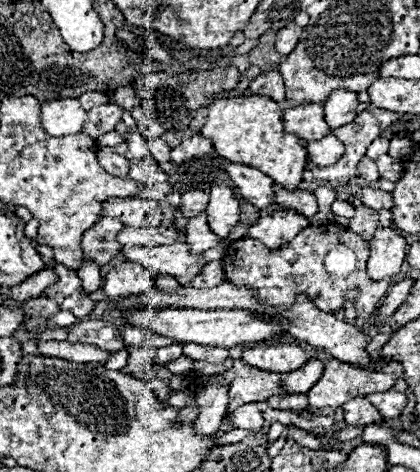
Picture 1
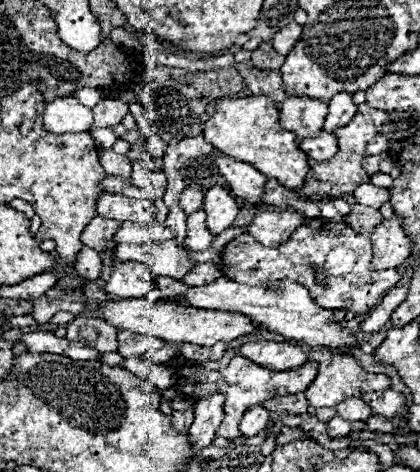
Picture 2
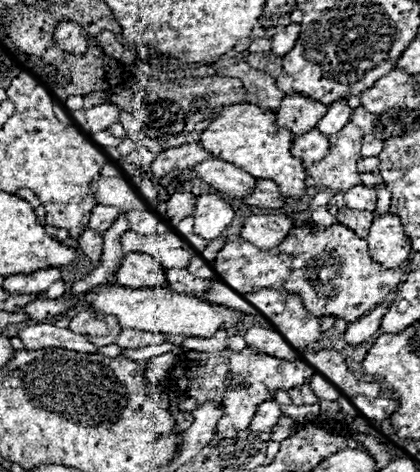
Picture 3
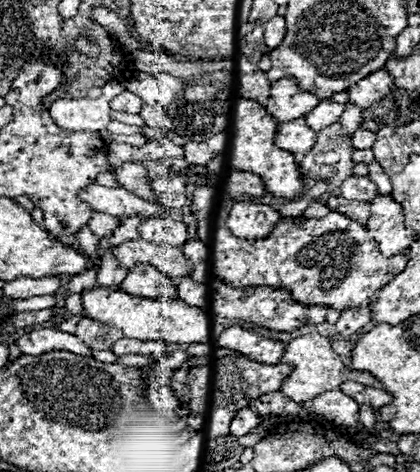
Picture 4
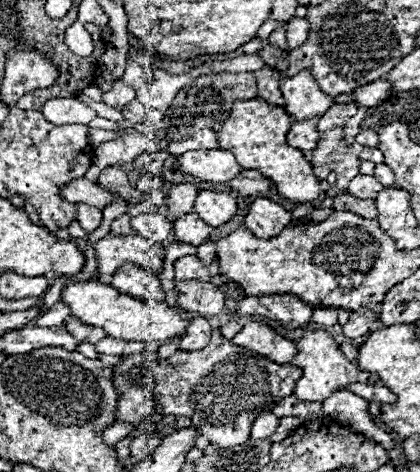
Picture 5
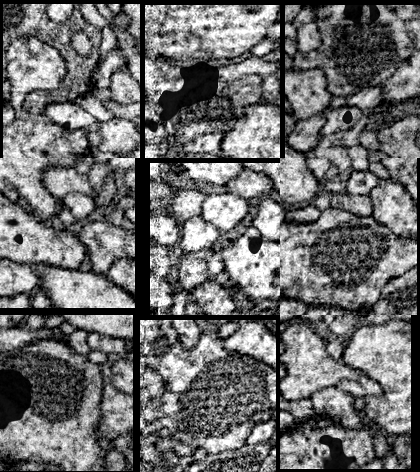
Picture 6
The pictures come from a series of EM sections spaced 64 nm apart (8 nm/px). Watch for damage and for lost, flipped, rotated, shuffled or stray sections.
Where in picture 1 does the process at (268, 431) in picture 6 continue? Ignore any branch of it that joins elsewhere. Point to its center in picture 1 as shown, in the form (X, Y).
(247, 417)

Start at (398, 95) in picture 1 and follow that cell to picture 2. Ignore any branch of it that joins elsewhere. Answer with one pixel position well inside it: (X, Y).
(394, 92)

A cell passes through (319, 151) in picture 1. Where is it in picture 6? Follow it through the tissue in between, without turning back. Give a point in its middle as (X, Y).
(304, 139)

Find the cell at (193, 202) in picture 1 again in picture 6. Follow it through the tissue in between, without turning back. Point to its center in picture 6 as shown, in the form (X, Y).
(187, 204)

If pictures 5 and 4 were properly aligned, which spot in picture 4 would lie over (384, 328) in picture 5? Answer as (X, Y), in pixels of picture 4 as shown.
(372, 326)

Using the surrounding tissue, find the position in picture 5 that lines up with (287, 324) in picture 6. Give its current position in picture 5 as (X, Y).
(296, 327)

